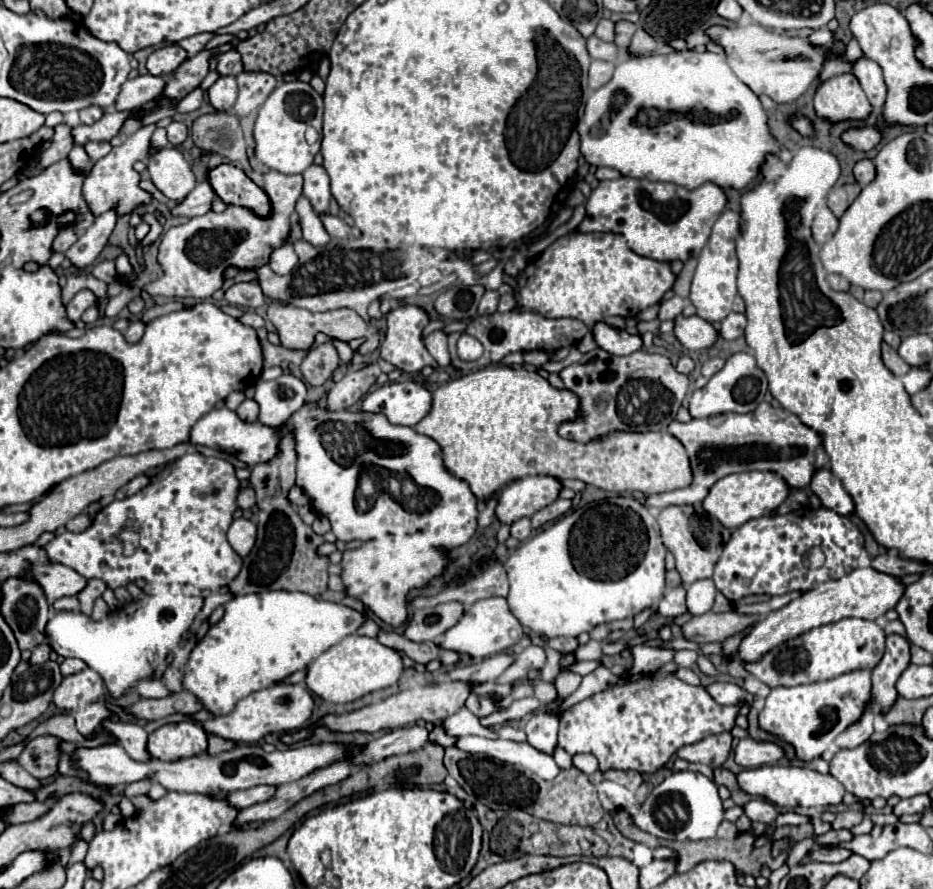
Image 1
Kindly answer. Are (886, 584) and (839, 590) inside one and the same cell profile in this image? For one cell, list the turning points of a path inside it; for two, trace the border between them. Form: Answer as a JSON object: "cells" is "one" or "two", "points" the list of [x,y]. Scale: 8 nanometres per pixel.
{"cells":"one","points":[[868,604]]}

